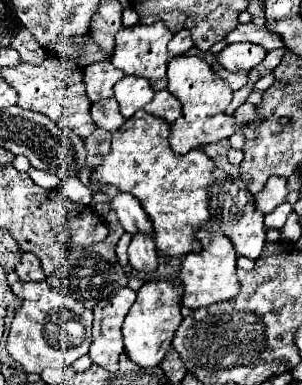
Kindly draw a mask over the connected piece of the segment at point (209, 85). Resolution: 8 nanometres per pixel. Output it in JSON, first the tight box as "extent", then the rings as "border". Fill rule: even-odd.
{"extent":[167,55,235,153],"border":[[[181,55],[181,57],[173,57],[169,61],[167,67],[167,89],[181,101],[183,105],[183,113],[181,117],[171,125],[171,149],[175,153],[189,153],[191,149],[221,141],[225,137],[231,137],[235,133],[235,125],[233,125],[233,117],[225,115],[227,105],[231,103],[231,87],[227,85],[227,81],[223,81],[207,61],[199,59],[199,57],[189,57],[189,55]]]}

